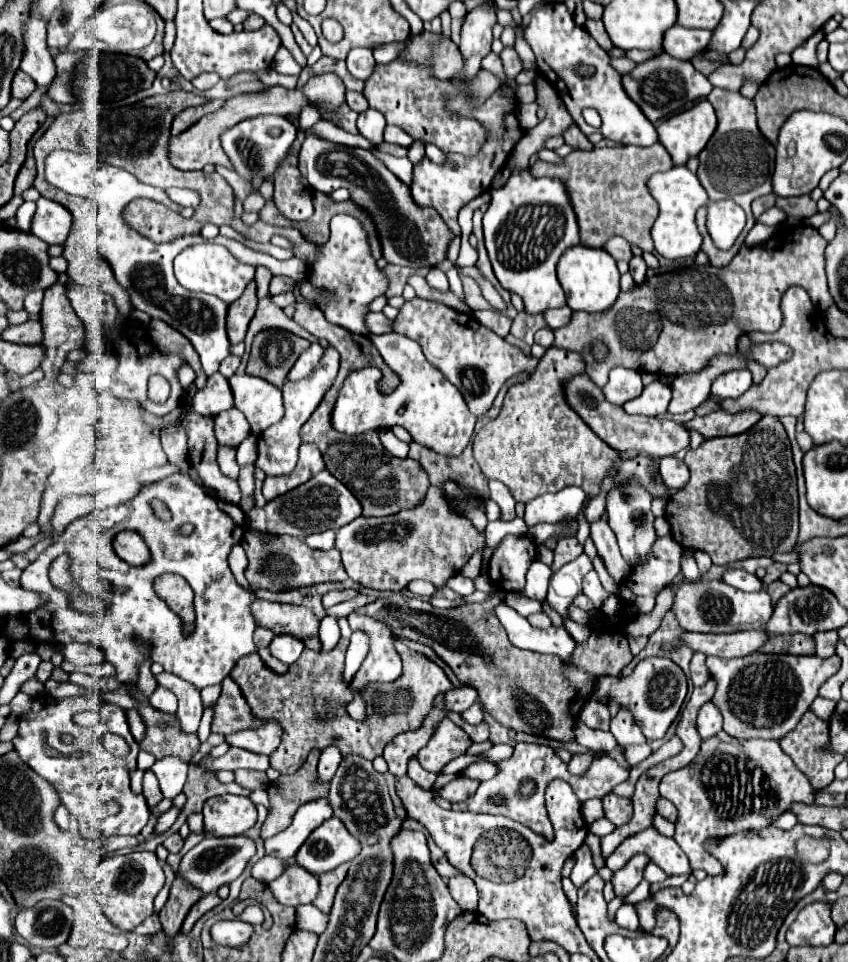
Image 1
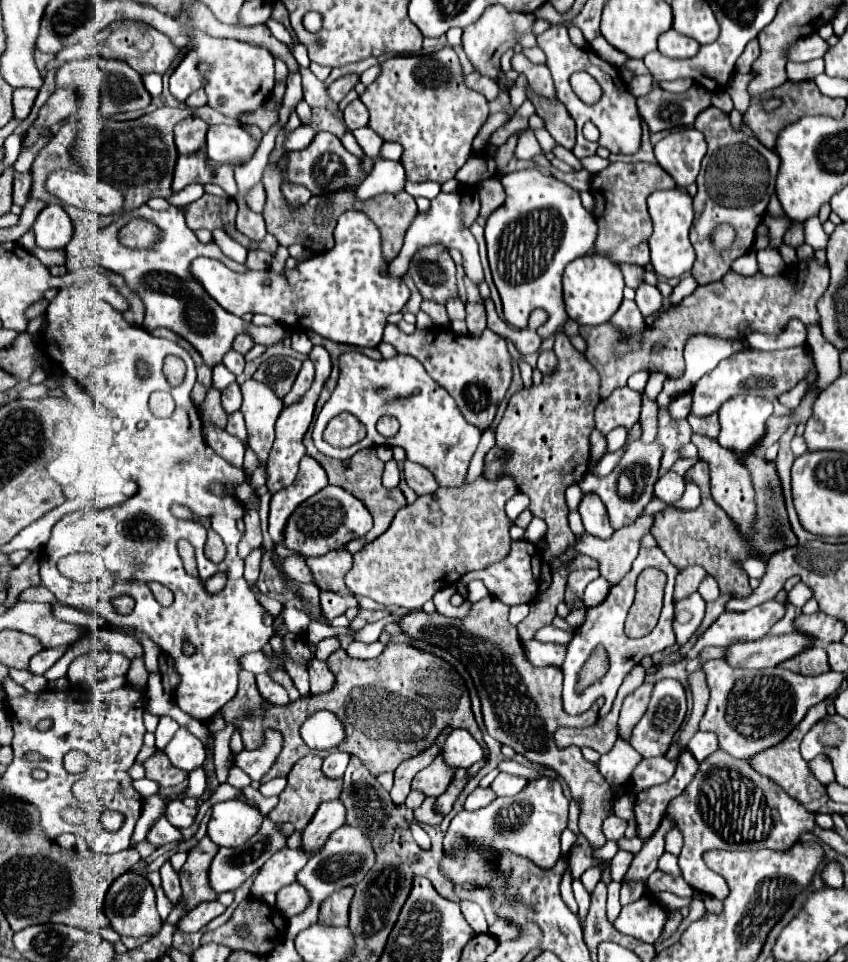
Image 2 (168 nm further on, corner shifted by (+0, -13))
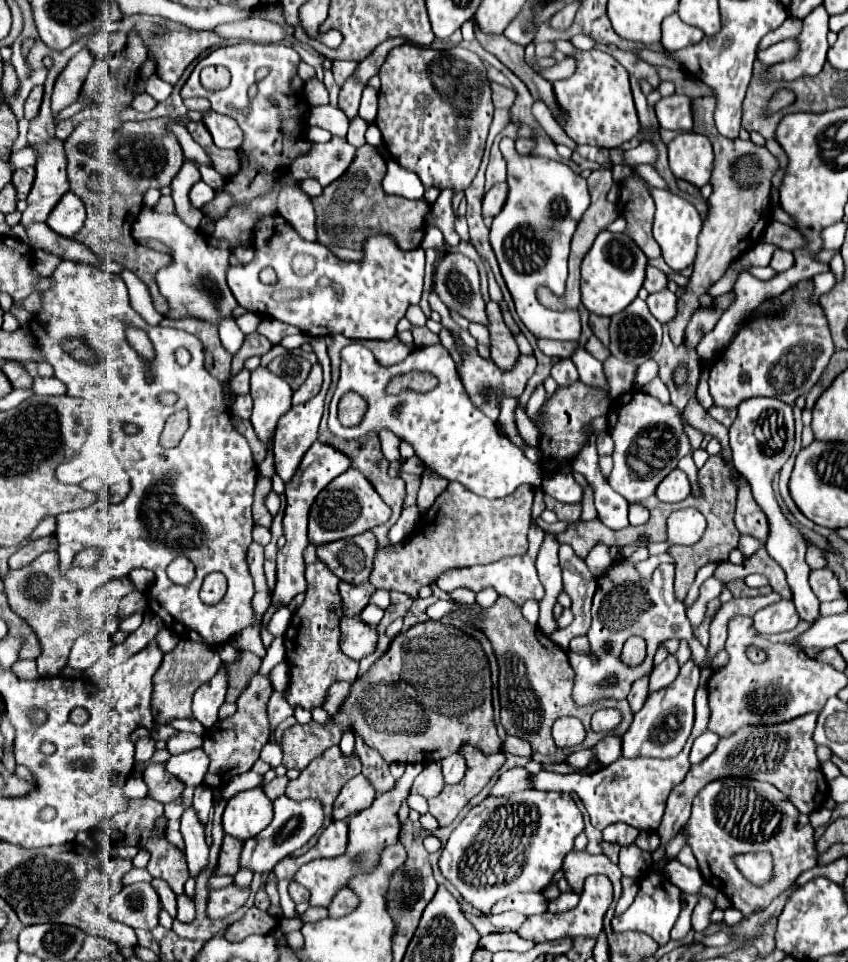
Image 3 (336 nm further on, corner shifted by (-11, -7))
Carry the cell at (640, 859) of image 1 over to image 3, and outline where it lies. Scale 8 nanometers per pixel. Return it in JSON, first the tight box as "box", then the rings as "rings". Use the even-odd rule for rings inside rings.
{"box":[657,714,829,846],"rings":[[[803,714],[795,720],[773,726],[743,726],[735,734],[721,738],[717,748],[703,762],[691,766],[683,784],[679,784],[675,792],[671,792],[667,800],[667,812],[657,830],[657,834],[661,836],[661,844],[665,846],[677,834],[677,830],[689,820],[691,802],[699,794],[699,790],[719,778],[751,778],[769,782],[775,788],[779,788],[803,814],[811,814],[813,810],[821,808],[823,800],[827,798],[825,790],[829,788],[825,788],[827,780],[823,778],[819,760],[815,756],[815,720],[817,714]]]}

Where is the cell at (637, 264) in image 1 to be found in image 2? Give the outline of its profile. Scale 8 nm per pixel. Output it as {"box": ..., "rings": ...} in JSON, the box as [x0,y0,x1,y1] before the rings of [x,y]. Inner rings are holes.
{"box":[636,282,662,318],"rings":[[[642,282],[636,288],[636,304],[638,304],[640,312],[644,314],[644,318],[654,316],[656,312],[662,310],[662,294],[656,286],[650,286],[650,284]]]}

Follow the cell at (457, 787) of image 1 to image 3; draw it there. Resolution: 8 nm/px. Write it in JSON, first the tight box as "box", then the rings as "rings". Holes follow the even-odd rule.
{"box":[491,768,531,796],"rings":[[[513,768],[507,770],[497,784],[491,790],[491,796],[509,796],[513,792],[521,792],[521,790],[531,790],[531,772],[527,772],[525,768]]]}

